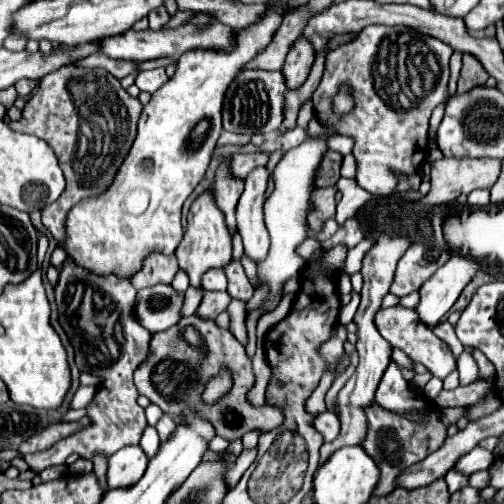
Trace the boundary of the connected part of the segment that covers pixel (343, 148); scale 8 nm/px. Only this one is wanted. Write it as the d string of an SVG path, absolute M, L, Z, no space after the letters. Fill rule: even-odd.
M337 136L337 138L333 138L329 144L331 144L329 150L341 152L343 158L345 158L345 156L353 156L353 138L351 138L351 136Z

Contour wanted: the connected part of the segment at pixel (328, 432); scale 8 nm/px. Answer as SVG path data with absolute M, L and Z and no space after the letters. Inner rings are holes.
M327 410L323 414L317 414L315 420L313 420L313 424L315 424L315 430L323 436L325 442L331 442L331 440L335 440L339 436L341 424L339 424L339 418L337 418L335 412Z

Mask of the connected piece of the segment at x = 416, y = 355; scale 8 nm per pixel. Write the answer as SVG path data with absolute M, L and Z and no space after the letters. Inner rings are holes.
M397 304L393 308L381 308L375 316L375 324L377 324L377 330L381 332L381 336L393 348L403 350L411 360L423 364L433 376L443 380L447 374L451 374L455 370L455 358L453 358L449 346L443 340L439 340L433 334L433 330L427 328L427 324L419 324L419 316L415 316L413 308L405 308L401 304Z

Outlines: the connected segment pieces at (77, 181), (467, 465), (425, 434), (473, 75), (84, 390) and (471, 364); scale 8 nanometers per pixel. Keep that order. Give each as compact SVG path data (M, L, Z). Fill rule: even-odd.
M63 66L49 72L39 82L37 92L23 108L21 120L9 122L15 132L43 138L53 148L65 174L67 186L63 194L41 210L45 228L59 244L67 238L67 212L79 204L79 200L101 196L111 186L111 180L115 180L115 172L121 168L135 140L141 110L141 102L131 98L127 90L123 90L121 82L107 70Z
M475 446L469 454L463 454L457 464L455 464L455 470L461 472L461 474L473 474L473 472L479 472L479 470L487 470L491 464L493 464L493 454L481 446Z
M491 394L483 402L469 406L469 408L431 408L431 412L427 412L427 416L423 416L423 420L407 420L405 416L395 416L395 412L387 412L387 408L379 408L373 402L371 408L367 408L367 440L363 440L363 444L361 444L363 450L375 460L375 464L381 470L379 484L375 486L373 494L385 496L385 494L393 492L397 474L401 470L405 470L407 466L421 462L431 452L439 450L447 436L447 428L451 424L457 424L459 418L467 418L469 422L475 422L483 416L489 416L491 412L495 412L501 404L503 402L495 394Z
M463 54L463 68L461 68L457 92L469 92L471 88L485 84L487 78L489 78L489 74L481 66L481 62L471 54Z
M81 386L75 396L73 396L73 402L71 402L71 408L85 408L89 404L89 400L93 398L95 394L95 388L93 386Z
M463 352L457 358L457 370L459 373L460 385L468 385L475 382L479 377L477 363L469 352Z

